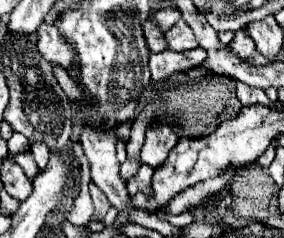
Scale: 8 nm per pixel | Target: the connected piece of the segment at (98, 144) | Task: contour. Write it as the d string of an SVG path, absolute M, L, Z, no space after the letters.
M82 128L80 144L84 148L84 156L90 162L92 182L106 194L110 204L122 212L128 204L126 186L118 174L120 162L116 160L116 136L112 132L96 132L90 128Z

